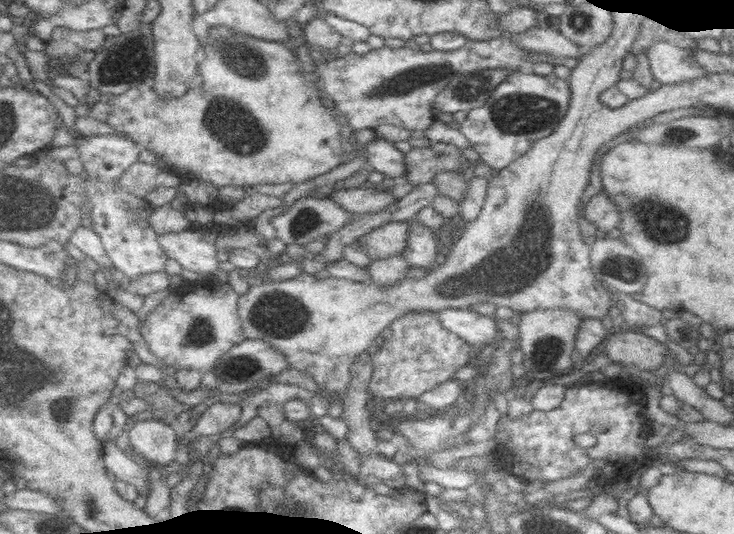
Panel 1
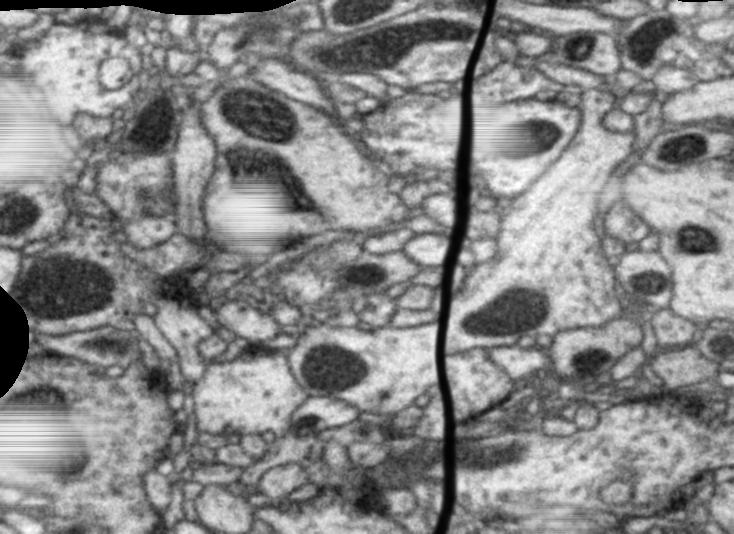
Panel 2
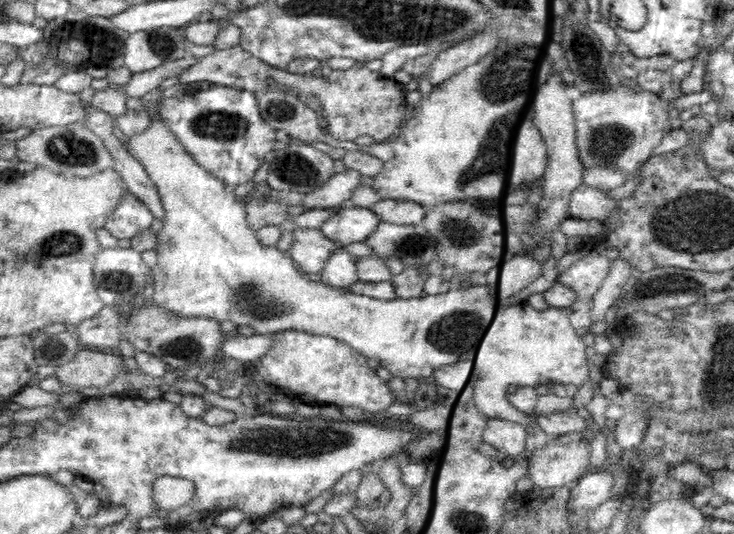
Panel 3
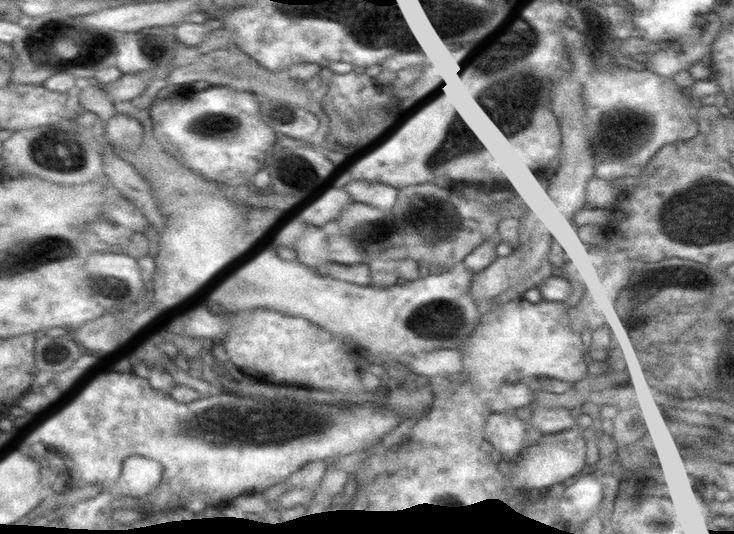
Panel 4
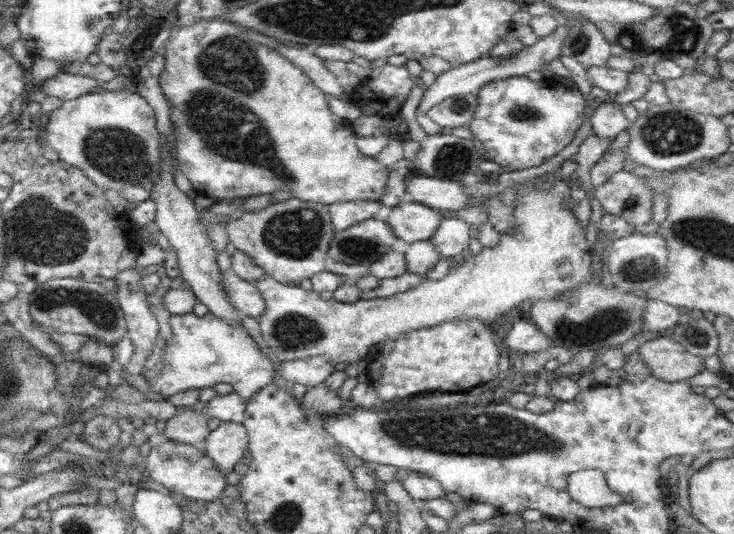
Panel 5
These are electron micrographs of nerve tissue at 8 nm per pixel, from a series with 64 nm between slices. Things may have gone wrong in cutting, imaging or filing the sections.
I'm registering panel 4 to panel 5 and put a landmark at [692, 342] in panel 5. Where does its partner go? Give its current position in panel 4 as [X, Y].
[60, 359]

